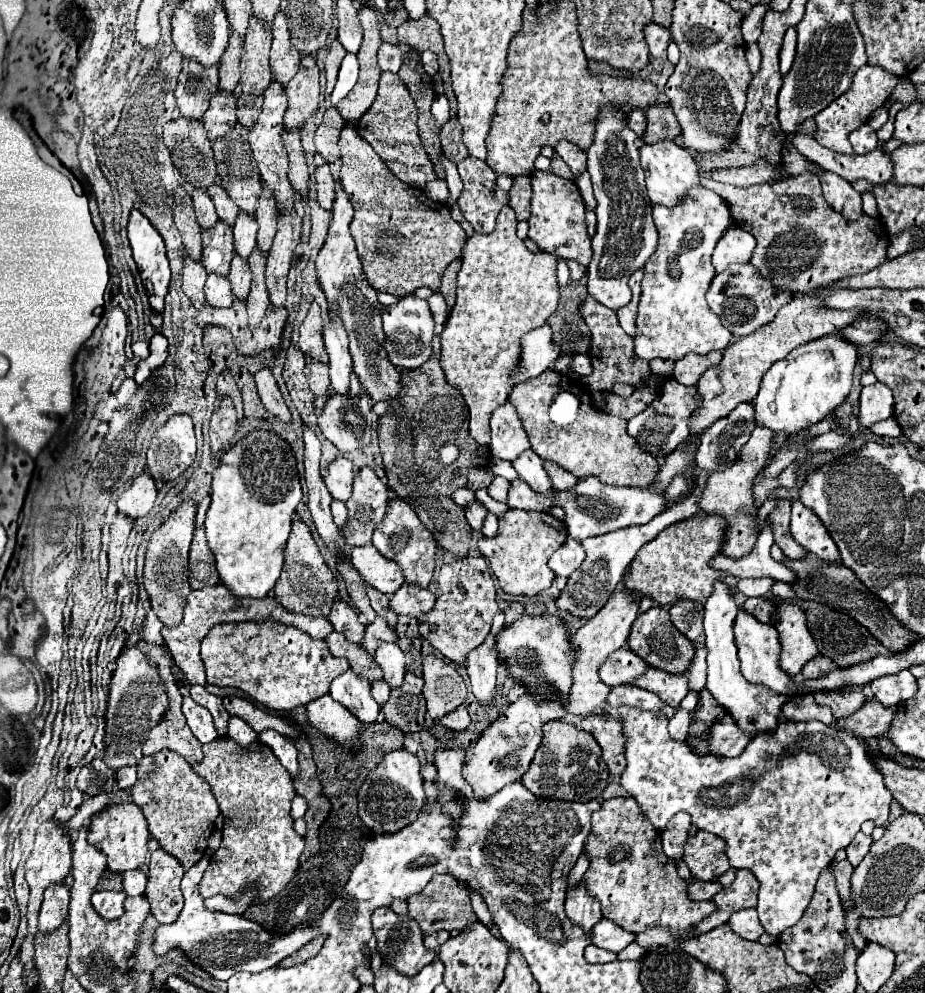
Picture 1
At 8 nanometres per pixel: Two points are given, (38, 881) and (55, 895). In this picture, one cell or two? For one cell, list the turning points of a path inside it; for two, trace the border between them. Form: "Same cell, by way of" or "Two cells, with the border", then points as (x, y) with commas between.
Two cells, with the border (37, 933), (39, 913), (42, 907), (42, 902), (44, 899), (46, 888), (49, 888), (50, 886), (65, 884)

